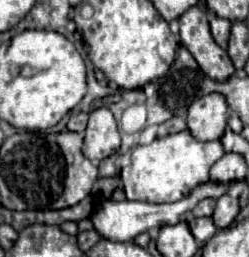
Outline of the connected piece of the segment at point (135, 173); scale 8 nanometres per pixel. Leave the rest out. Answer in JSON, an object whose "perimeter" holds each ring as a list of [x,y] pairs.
{"perimeter":[[[189,130],[169,134],[165,138],[155,138],[147,146],[135,146],[131,150],[131,164],[121,170],[121,180],[125,186],[127,200],[145,202],[177,202],[189,196],[197,186],[209,180],[209,168],[223,156],[223,146],[219,140],[197,142]]]}

